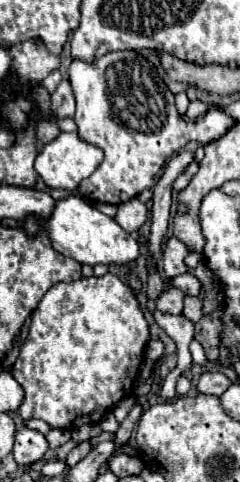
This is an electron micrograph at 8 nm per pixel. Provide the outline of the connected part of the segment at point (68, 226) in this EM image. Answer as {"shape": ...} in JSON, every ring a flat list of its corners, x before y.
{"shape":[[68,195,68,197,56,199,54,211,48,219,26,215,20,221,20,229,24,229,28,237,36,237,40,231,44,231,50,237,50,245,58,253,86,265,98,265,98,263,130,265,138,257,138,247,140,247,128,233,124,233,124,229,112,217,106,217,104,213,100,213,80,195]]}

